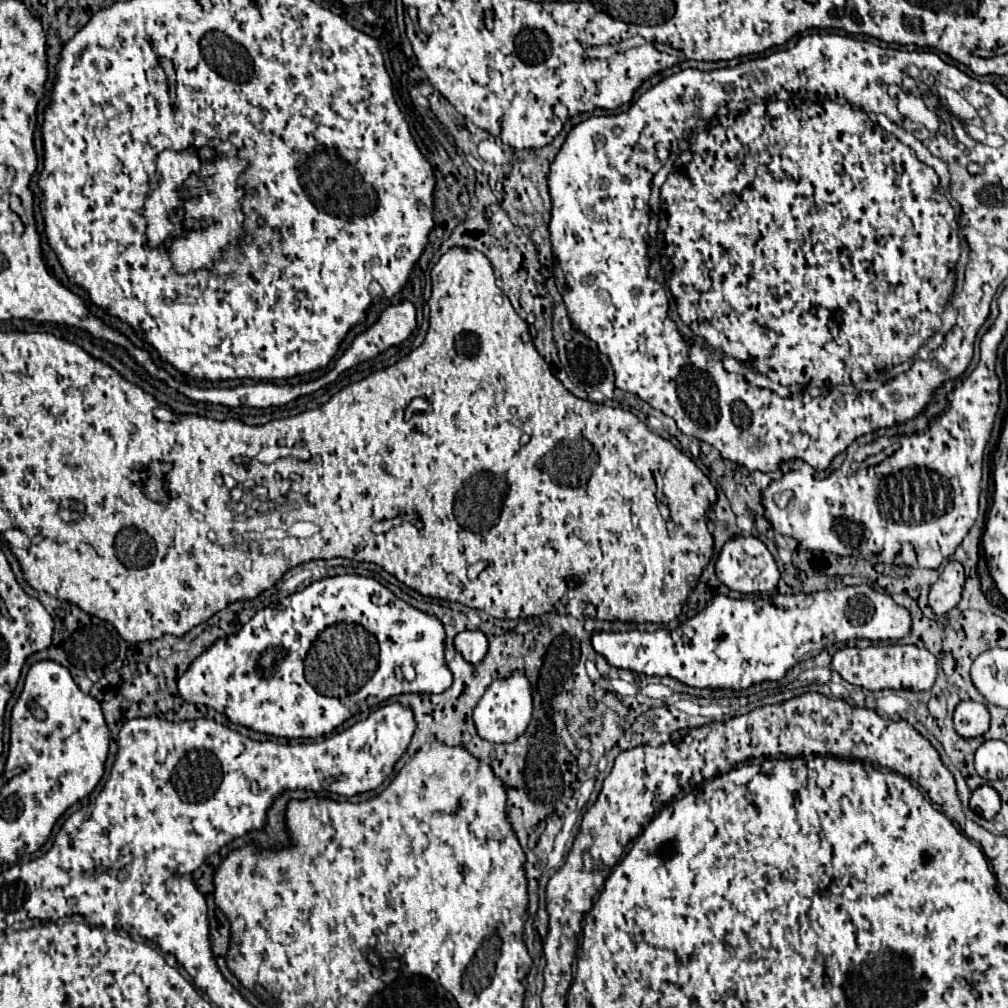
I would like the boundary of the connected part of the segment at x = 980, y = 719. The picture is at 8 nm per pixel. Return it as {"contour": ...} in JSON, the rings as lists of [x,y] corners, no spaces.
{"contour":[[[972,699],[960,701],[954,711],[954,727],[958,735],[970,739],[970,737],[980,737],[988,731],[990,725],[990,713],[986,705],[976,703]]]}

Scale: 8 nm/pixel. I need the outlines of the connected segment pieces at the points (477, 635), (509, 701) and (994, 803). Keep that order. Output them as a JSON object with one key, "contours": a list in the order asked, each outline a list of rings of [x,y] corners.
{"contours":[[[[462,631],[454,637],[454,649],[472,665],[478,665],[486,651],[488,651],[488,639],[482,631]]],[[[516,669],[510,677],[496,679],[474,707],[472,721],[478,735],[490,743],[512,743],[524,735],[528,723],[532,721],[532,689],[524,671]]],[[[982,785],[972,791],[970,809],[984,819],[992,819],[1000,811],[1000,795],[996,793],[996,789]]]]}

